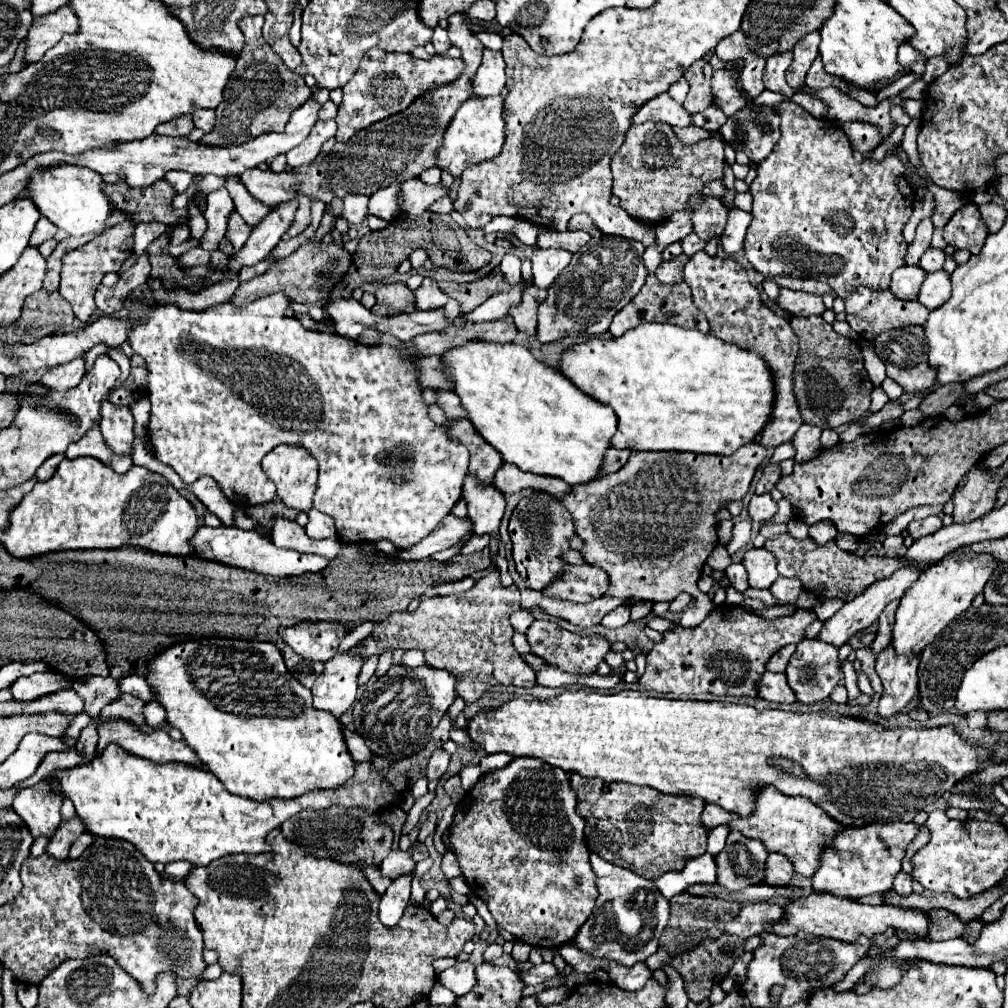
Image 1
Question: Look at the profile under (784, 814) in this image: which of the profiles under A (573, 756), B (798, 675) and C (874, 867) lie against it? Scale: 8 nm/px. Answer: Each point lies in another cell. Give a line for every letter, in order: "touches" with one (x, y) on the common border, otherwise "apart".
A: touches (790, 795)
B: apart
C: touches (820, 850)

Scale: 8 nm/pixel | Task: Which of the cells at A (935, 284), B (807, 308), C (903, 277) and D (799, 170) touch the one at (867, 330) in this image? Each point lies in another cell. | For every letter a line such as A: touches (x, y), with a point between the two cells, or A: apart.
A: touches (923, 303)
B: apart
C: touches (900, 298)
D: touches (866, 286)

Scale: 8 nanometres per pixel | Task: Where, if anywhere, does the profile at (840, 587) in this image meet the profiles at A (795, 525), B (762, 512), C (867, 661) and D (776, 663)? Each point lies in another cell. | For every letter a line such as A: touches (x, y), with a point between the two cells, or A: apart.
A: touches (795, 537)
B: apart
C: apart
D: apart

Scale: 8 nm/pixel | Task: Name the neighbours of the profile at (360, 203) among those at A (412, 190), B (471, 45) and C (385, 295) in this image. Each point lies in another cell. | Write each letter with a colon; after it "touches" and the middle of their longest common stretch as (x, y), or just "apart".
A: apart
B: touches (357, 194)
C: apart

